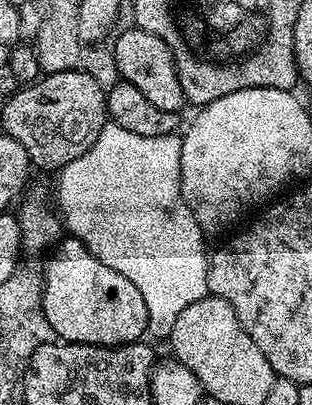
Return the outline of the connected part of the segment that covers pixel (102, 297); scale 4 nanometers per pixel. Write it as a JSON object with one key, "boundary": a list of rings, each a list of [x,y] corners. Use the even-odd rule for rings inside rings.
{"boundary":[[[61,239],[48,258],[48,269],[45,267],[42,272],[44,317],[61,341],[115,346],[137,343],[147,333],[146,302],[138,294],[138,286],[118,274],[118,270],[110,270],[110,266],[98,262],[83,242]]]}

